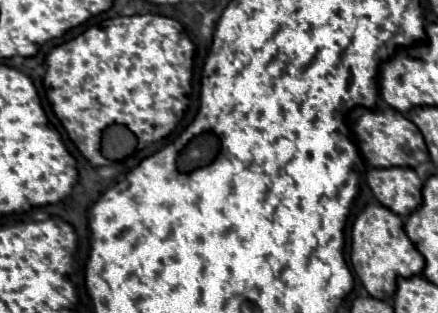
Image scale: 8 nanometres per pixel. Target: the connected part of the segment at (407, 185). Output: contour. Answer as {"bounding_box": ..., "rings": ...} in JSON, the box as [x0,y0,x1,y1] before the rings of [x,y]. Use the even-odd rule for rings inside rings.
{"bounding_box":[366,167,422,217],"rings":[[[412,167],[370,169],[366,179],[374,197],[400,217],[408,217],[422,203],[422,181]]]}

